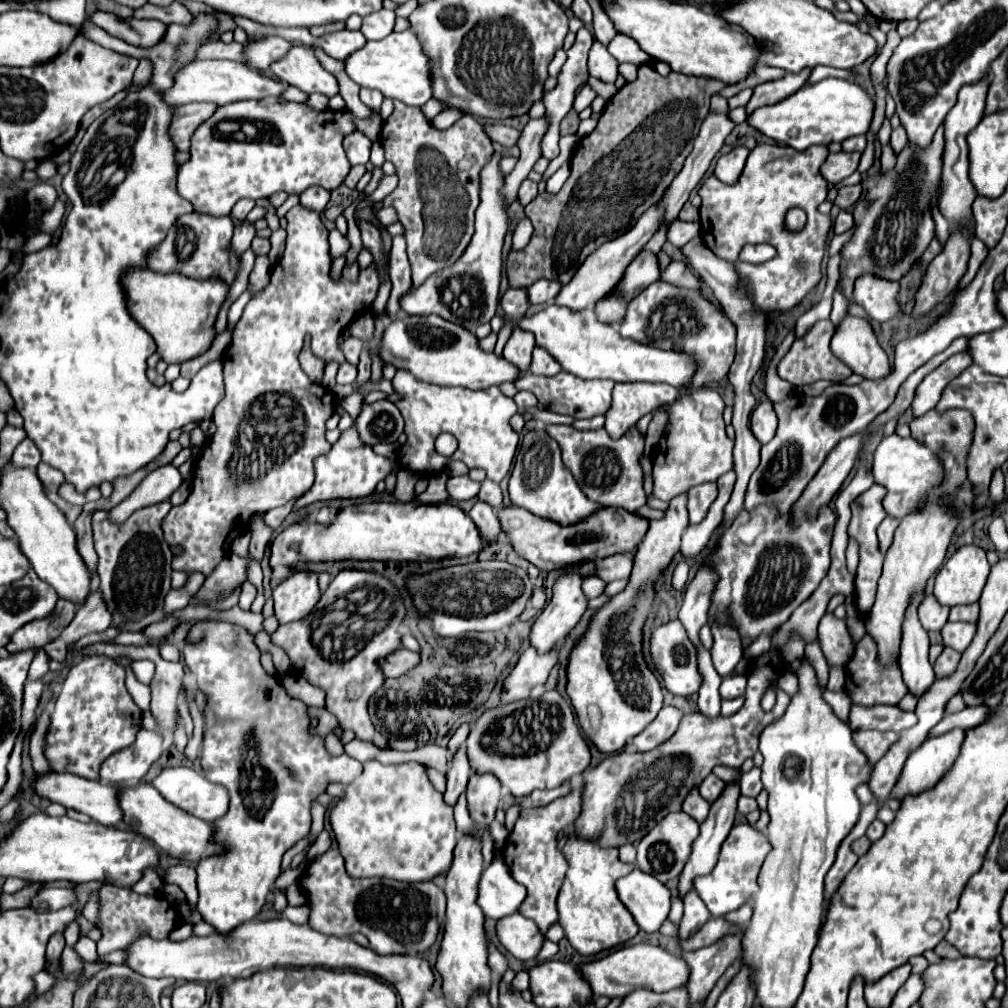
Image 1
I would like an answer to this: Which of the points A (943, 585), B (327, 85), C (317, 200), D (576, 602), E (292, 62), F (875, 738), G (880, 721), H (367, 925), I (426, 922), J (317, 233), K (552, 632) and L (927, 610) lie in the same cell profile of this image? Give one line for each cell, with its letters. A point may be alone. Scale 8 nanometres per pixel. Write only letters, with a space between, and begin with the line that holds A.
A
B E
C
D K
F
G
H I
J
L

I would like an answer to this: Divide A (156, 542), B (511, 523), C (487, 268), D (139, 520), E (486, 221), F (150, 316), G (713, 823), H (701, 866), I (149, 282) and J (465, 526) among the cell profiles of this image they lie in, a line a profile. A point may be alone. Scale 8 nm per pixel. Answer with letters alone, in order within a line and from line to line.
A D
B
C E
F I
G H
J

